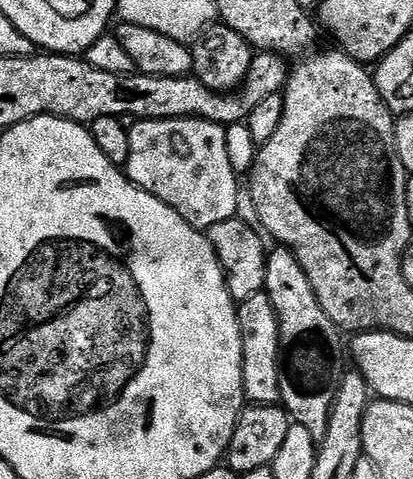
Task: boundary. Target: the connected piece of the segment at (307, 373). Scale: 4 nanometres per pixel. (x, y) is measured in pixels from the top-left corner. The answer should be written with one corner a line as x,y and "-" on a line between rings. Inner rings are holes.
276,246
269,251
264,291
280,323
280,404
295,423
306,426
319,442
326,434
334,398
346,371
346,348
340,345
341,329
336,327
326,310
318,306
306,270
298,266
298,258
294,258
286,247

